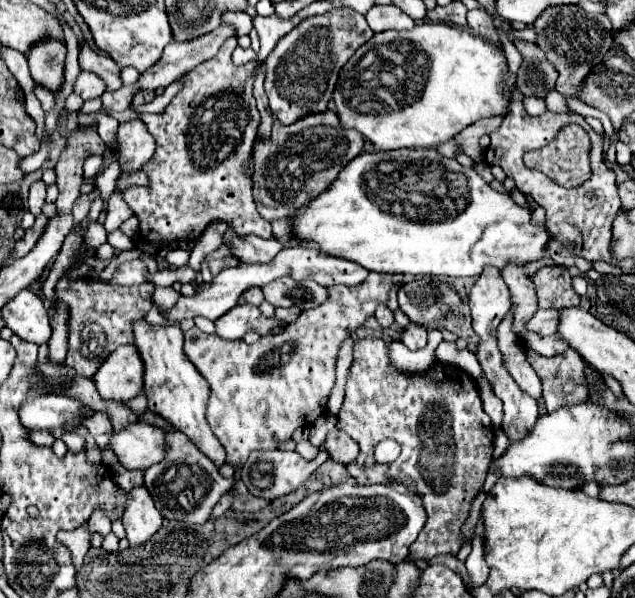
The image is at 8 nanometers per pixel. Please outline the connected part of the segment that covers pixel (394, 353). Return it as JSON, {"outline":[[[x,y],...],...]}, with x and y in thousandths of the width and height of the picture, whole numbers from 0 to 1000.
{"outline":[[[676,548],[676,572],[672,582],[663,582],[657,589],[647,589],[644,582],[638,582],[631,572],[616,572],[613,575],[613,595],[616,595],[616,609],[635,622],[650,622],[650,625],[666,625],[685,599],[685,582],[691,579],[691,572],[698,569],[694,555],[688,548]]]}

